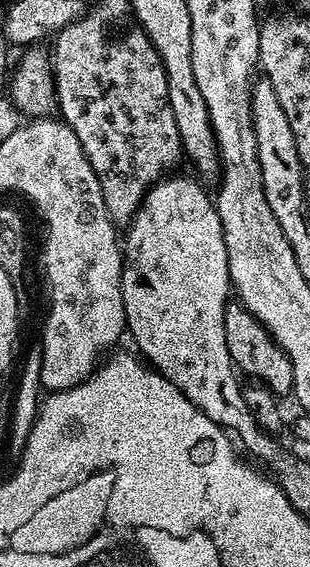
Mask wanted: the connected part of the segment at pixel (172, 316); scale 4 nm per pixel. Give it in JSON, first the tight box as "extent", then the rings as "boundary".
{"extent":[123,174,272,455],"boundary":[[[179,174],[164,178],[148,190],[142,207],[126,228],[123,304],[129,339],[131,335],[132,341],[139,346],[138,354],[154,370],[173,381],[173,385],[177,385],[177,389],[181,389],[181,393],[185,393],[185,397],[189,397],[189,401],[193,401],[205,417],[228,432],[240,431],[244,445],[253,454],[259,455],[270,449],[272,436],[263,431],[249,413],[243,387],[239,383],[240,376],[229,357],[229,345],[225,345],[225,313],[232,286],[221,217],[212,196],[207,196],[206,189],[198,183],[200,180],[186,179]]]}

